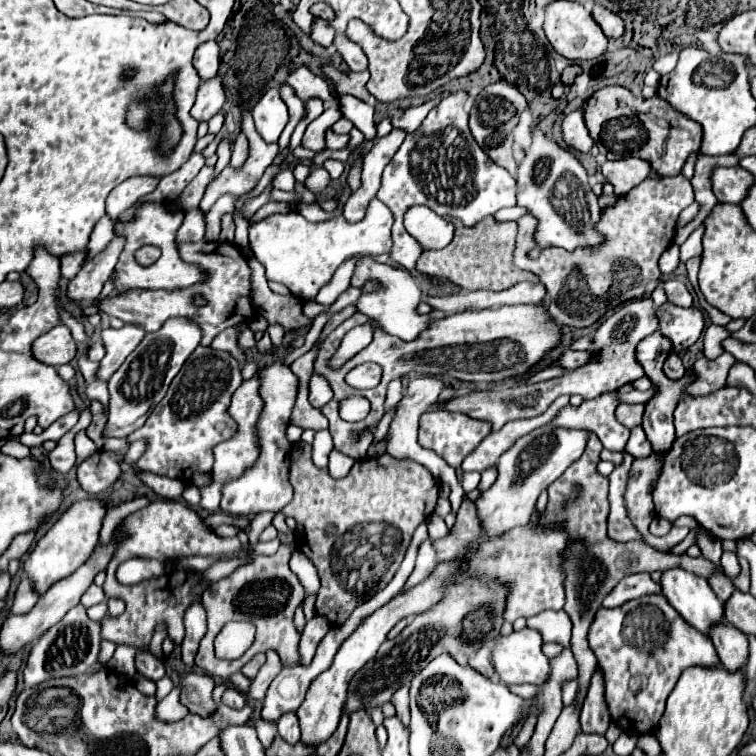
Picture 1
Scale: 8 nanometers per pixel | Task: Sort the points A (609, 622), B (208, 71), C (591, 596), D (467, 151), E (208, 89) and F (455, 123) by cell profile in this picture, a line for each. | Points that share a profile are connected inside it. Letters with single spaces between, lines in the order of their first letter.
A
B
C
D F
E

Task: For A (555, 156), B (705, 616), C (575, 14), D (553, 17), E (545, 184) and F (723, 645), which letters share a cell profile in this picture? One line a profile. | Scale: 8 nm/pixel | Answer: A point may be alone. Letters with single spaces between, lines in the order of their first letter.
A E
B
C D
F

